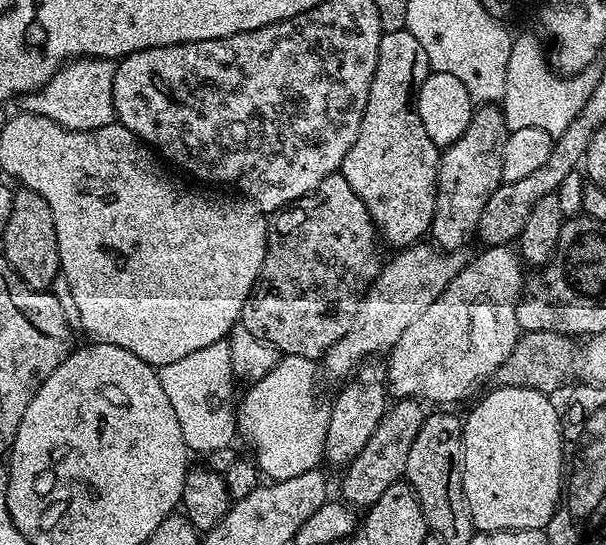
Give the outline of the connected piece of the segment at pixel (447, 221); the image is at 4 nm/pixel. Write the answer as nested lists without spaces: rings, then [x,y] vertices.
[[[481,106],[476,109],[463,134],[441,152],[441,161],[437,164],[437,197],[435,198],[435,214],[431,229],[431,240],[436,247],[450,253],[456,253],[476,233],[479,214],[483,214],[483,206],[487,206],[487,198],[495,194],[502,184],[501,159],[507,129],[502,109],[497,106]]]

